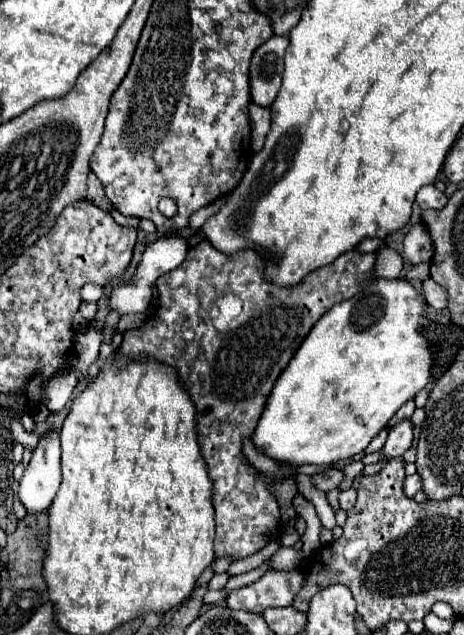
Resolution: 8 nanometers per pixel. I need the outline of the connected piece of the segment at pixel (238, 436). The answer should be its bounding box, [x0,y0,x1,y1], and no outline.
[120,240,376,558]

